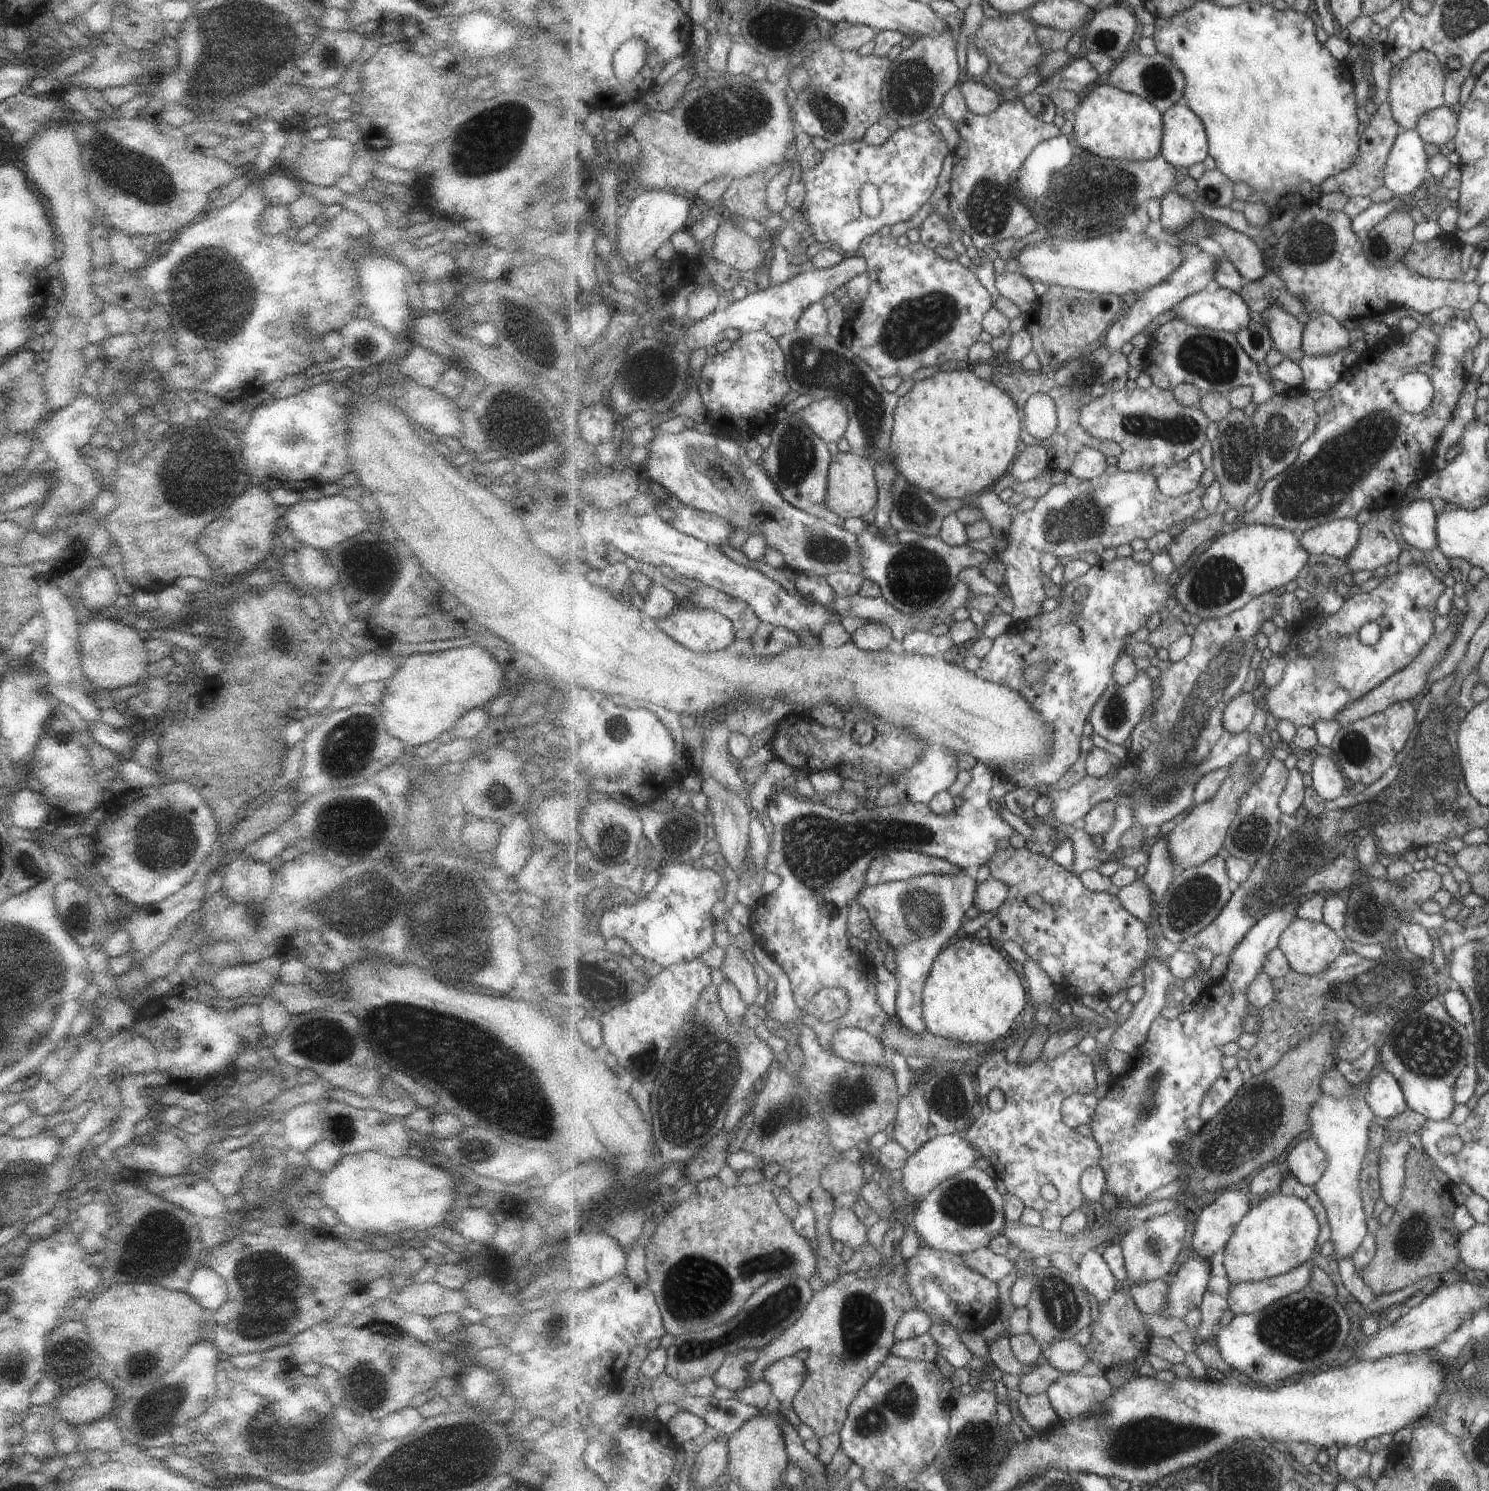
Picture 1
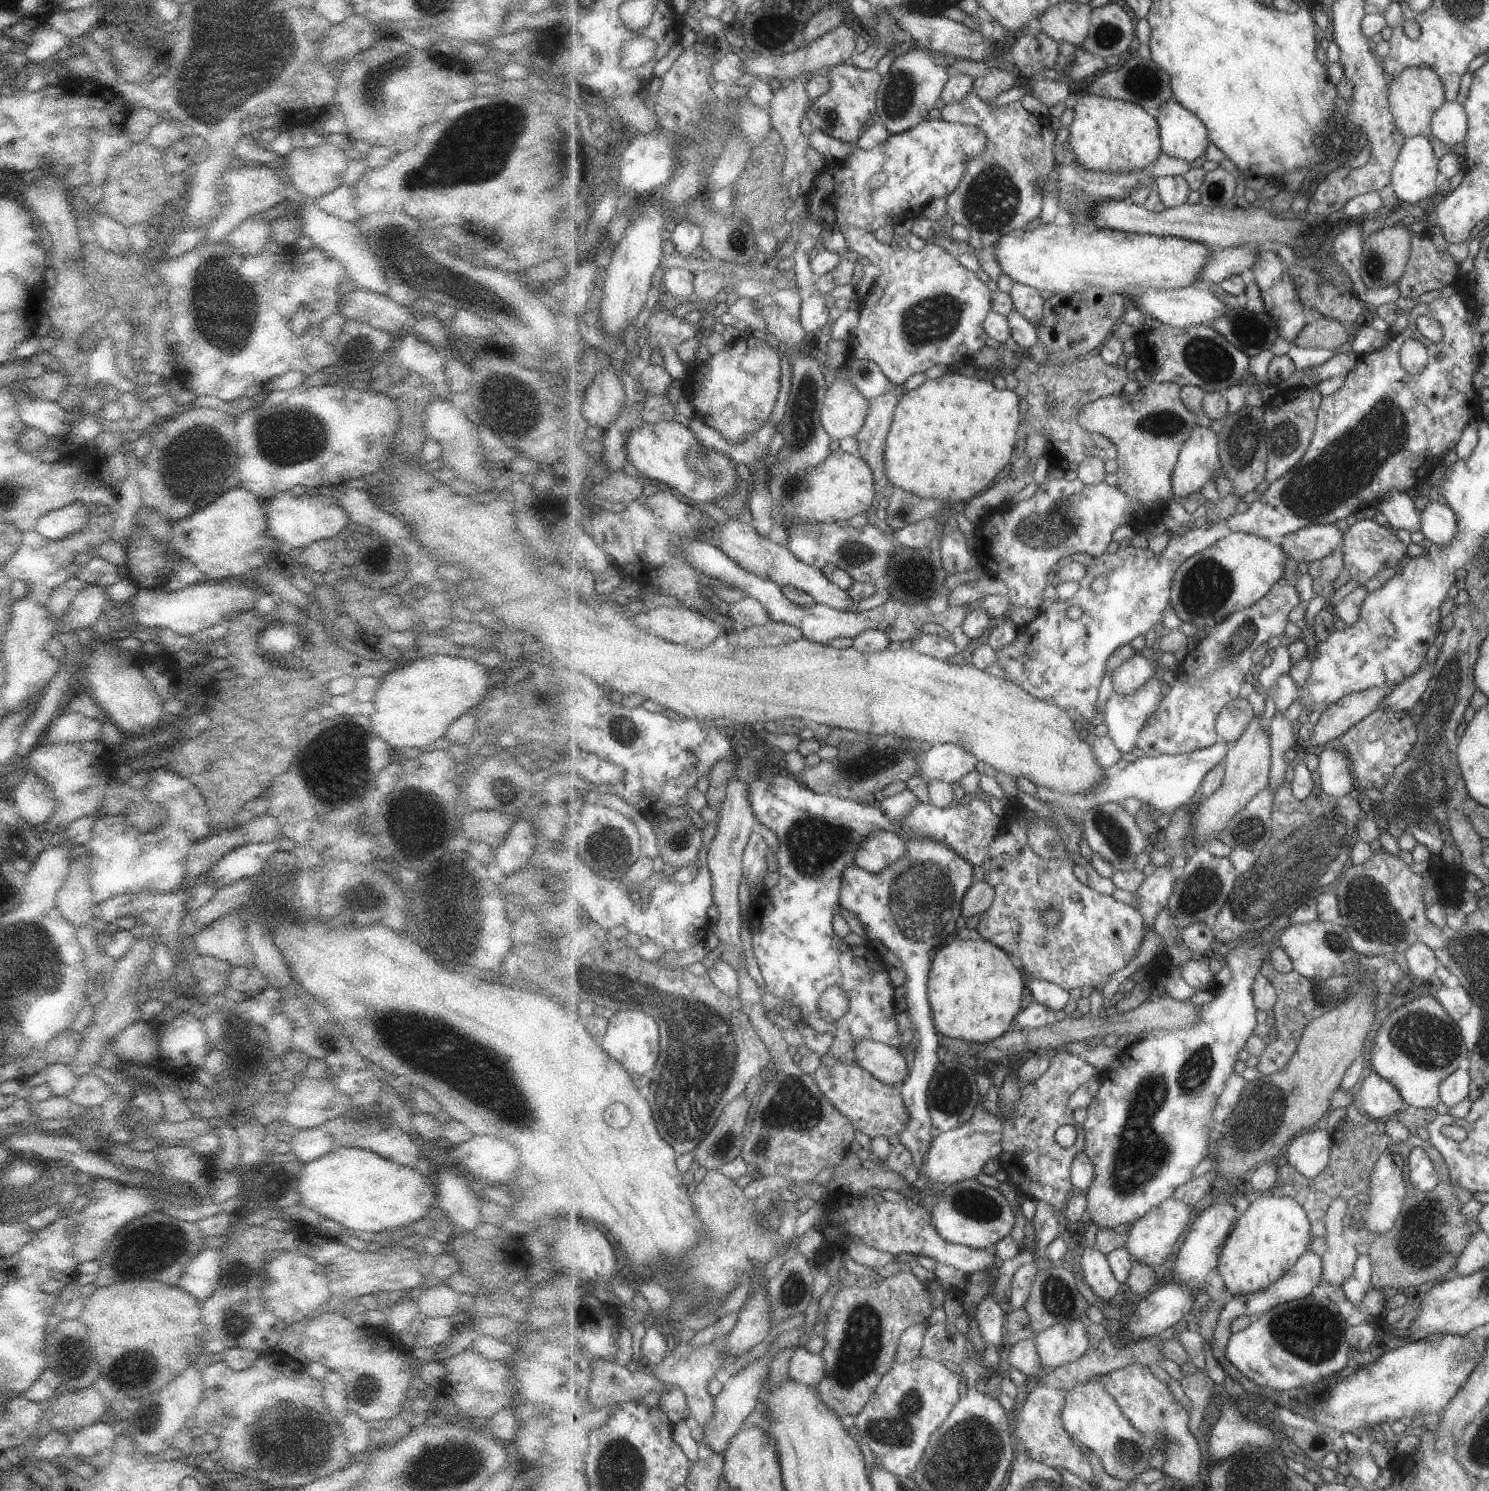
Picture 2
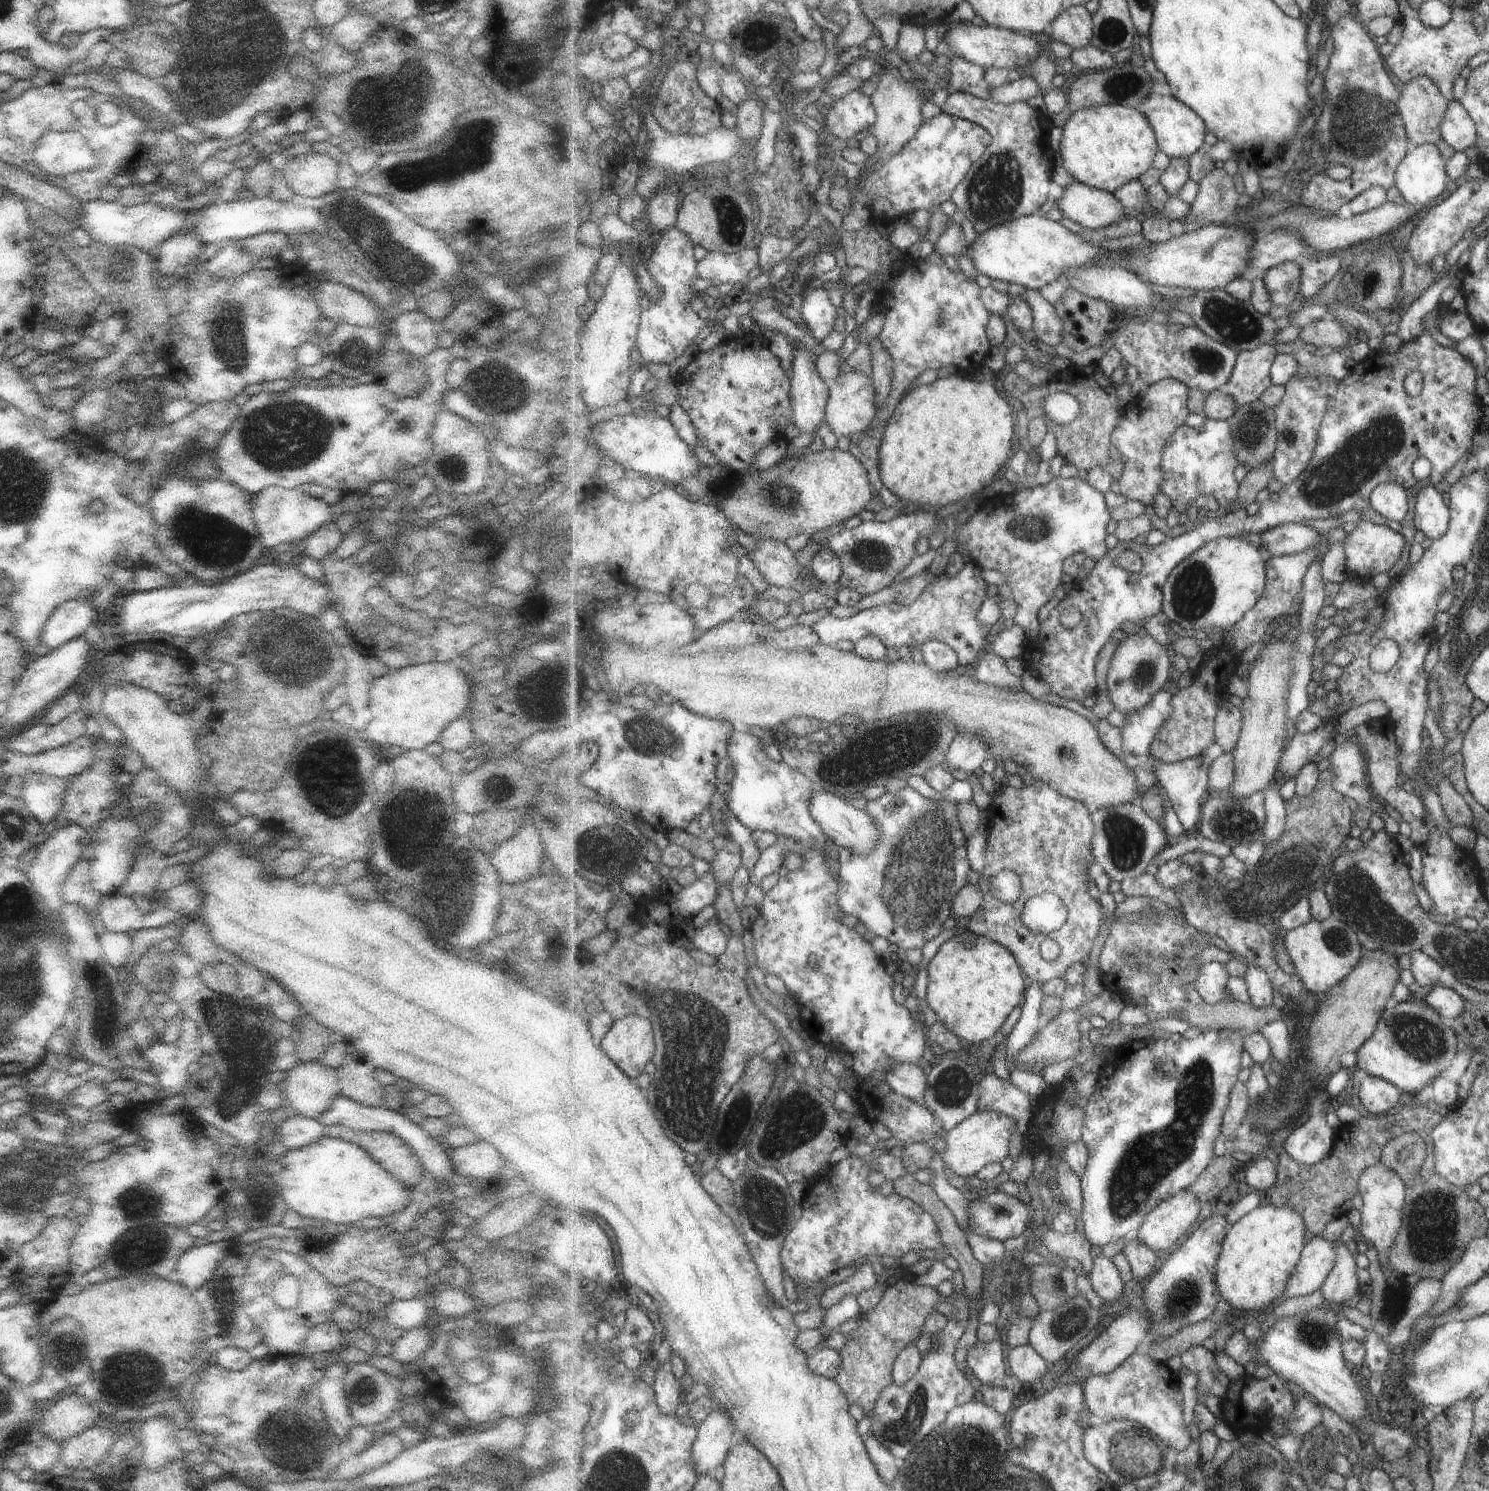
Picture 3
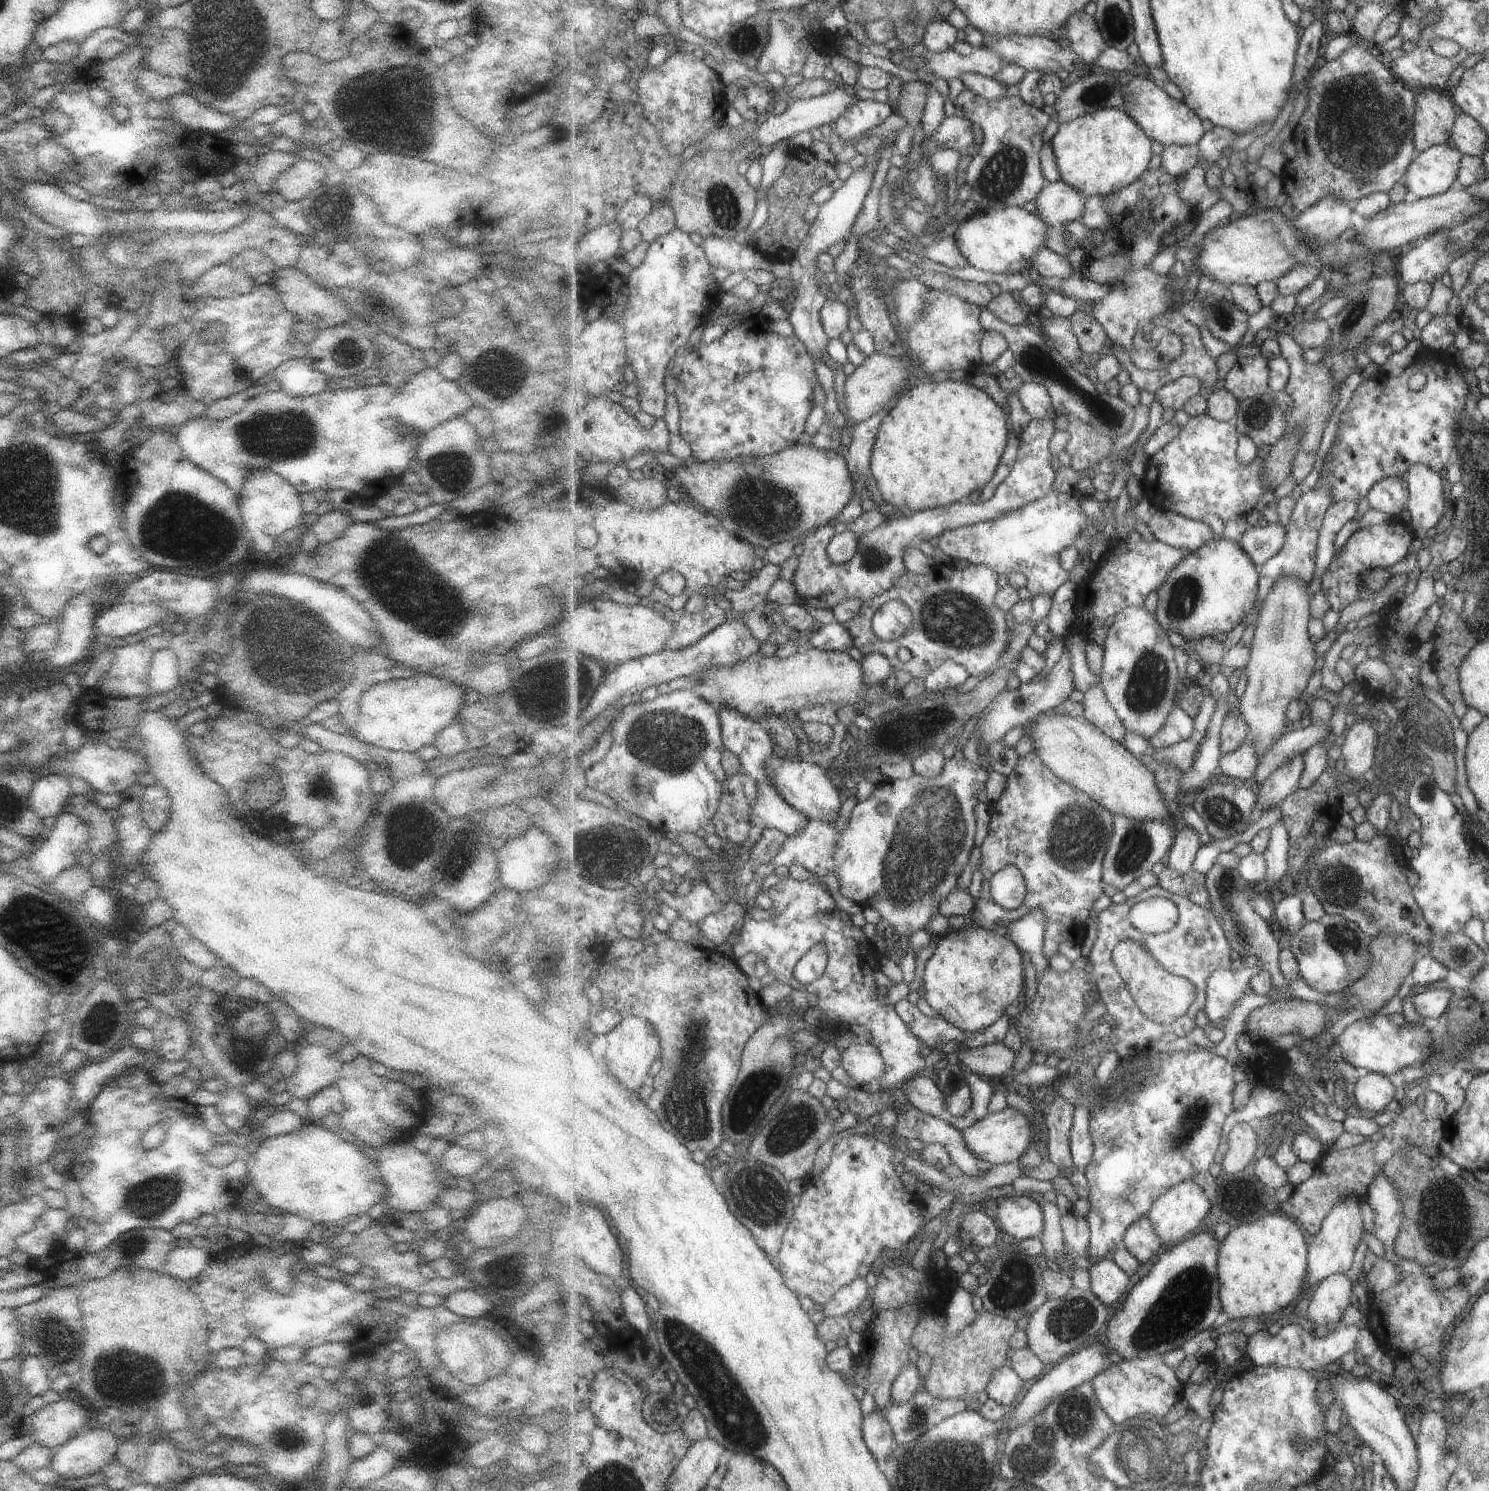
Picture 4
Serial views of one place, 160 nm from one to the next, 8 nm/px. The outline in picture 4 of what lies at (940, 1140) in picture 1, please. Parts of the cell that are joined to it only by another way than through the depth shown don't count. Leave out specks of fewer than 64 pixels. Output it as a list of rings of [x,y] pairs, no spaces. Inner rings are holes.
[[[1005,1107],[1000,1111],[985,1115],[979,1122],[962,1131],[967,1146],[981,1160],[1000,1165],[1019,1161],[1019,1158],[1027,1152],[1027,1148],[1035,1142],[1038,1137],[1037,1127],[1033,1124],[1032,1118],[1025,1116],[1016,1108]]]

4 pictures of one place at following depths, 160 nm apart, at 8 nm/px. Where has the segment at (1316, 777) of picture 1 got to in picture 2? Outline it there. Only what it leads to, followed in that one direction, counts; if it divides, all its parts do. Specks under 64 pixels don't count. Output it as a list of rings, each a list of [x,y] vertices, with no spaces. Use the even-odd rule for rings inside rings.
[[[1325,749],[1319,755],[1318,770],[1322,789],[1334,797],[1355,795],[1356,778],[1348,754],[1336,749]]]

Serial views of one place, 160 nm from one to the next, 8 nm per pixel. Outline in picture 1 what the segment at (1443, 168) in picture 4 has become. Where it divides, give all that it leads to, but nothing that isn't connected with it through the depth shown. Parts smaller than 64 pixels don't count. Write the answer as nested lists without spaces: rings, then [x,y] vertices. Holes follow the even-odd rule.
[[[1416,129],[1402,132],[1384,166],[1384,185],[1405,198],[1416,197],[1429,178],[1429,159],[1425,141]]]

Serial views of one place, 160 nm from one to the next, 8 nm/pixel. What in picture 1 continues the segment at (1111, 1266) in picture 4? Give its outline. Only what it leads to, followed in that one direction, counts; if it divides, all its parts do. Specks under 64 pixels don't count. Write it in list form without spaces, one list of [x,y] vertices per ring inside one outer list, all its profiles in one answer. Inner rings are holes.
[[[1095,1249],[1087,1251],[1085,1256],[1078,1262],[1076,1274],[1079,1276],[1081,1284],[1097,1304],[1106,1303],[1108,1300],[1111,1300],[1111,1297],[1119,1290],[1119,1281],[1113,1274],[1112,1269],[1107,1264],[1104,1256]]]

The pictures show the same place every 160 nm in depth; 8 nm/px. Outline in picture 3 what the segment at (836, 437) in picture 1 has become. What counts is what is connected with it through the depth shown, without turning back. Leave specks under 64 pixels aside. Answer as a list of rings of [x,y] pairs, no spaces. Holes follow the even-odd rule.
[[[843,370],[829,385],[829,400],[826,406],[826,422],[837,436],[851,436],[869,428],[876,418],[876,385],[873,377],[859,371]]]

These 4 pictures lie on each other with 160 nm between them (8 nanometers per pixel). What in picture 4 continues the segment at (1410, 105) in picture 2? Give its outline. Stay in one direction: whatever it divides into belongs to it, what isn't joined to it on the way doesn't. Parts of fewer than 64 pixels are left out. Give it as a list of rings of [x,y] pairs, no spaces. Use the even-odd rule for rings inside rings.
[[[1427,87],[1416,94],[1414,143],[1419,154],[1452,138],[1459,108],[1450,92]]]

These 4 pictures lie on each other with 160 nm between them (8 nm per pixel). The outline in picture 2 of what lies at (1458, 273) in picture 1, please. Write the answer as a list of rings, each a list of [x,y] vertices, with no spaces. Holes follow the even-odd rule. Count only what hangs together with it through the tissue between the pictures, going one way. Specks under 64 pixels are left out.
[[[1428,233],[1413,235],[1410,259],[1398,282],[1401,297],[1414,300],[1453,284],[1457,262],[1446,250],[1439,252]]]

